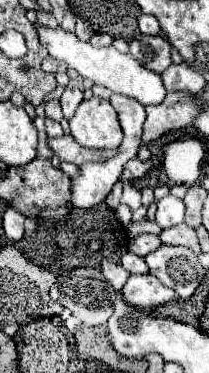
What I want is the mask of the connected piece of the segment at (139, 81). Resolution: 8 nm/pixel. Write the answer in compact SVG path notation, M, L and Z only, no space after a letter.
M37 27L39 41L41 45L49 51L51 57L65 61L71 69L75 69L81 77L91 79L95 85L103 85L111 89L113 93L127 95L137 99L141 105L159 105L163 101L163 81L157 73L145 69L139 61L133 59L131 53L119 53L115 47L93 47L91 43L79 41L75 33L67 33L61 27L51 29L51 27Z

